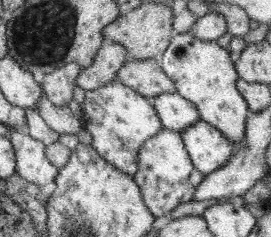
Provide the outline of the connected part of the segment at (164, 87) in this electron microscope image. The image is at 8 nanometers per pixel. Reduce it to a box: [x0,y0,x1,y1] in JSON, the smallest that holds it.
[117,58,175,99]

